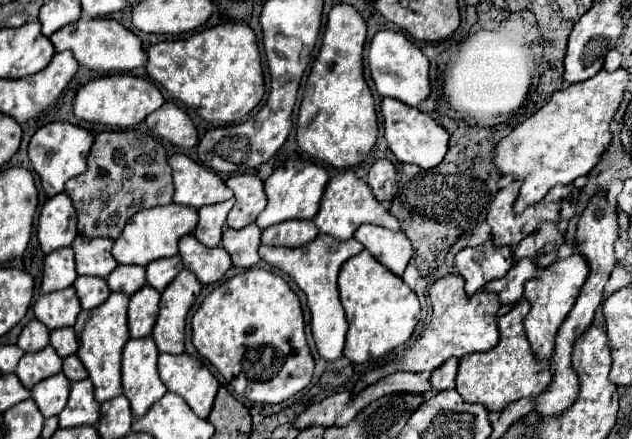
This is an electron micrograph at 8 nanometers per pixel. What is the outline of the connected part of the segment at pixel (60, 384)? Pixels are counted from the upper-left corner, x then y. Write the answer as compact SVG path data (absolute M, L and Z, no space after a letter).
M62 372L38 382L32 388L32 400L36 402L44 418L58 416L66 406L68 394L70 394L70 380L66 380Z

